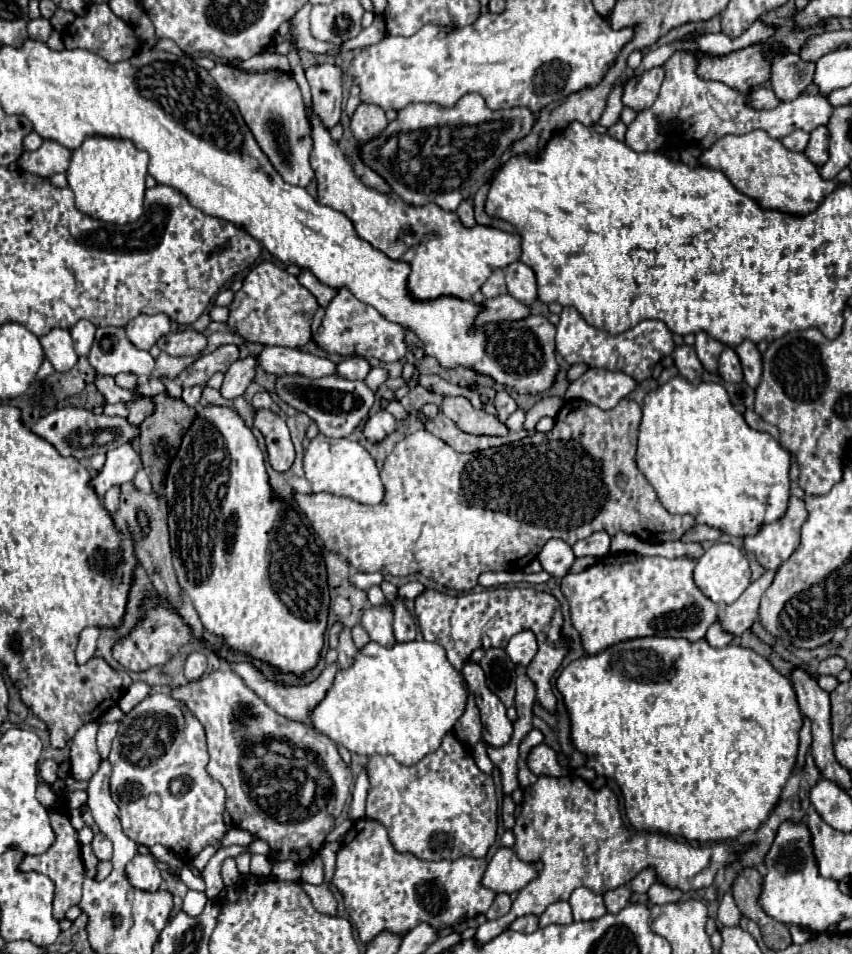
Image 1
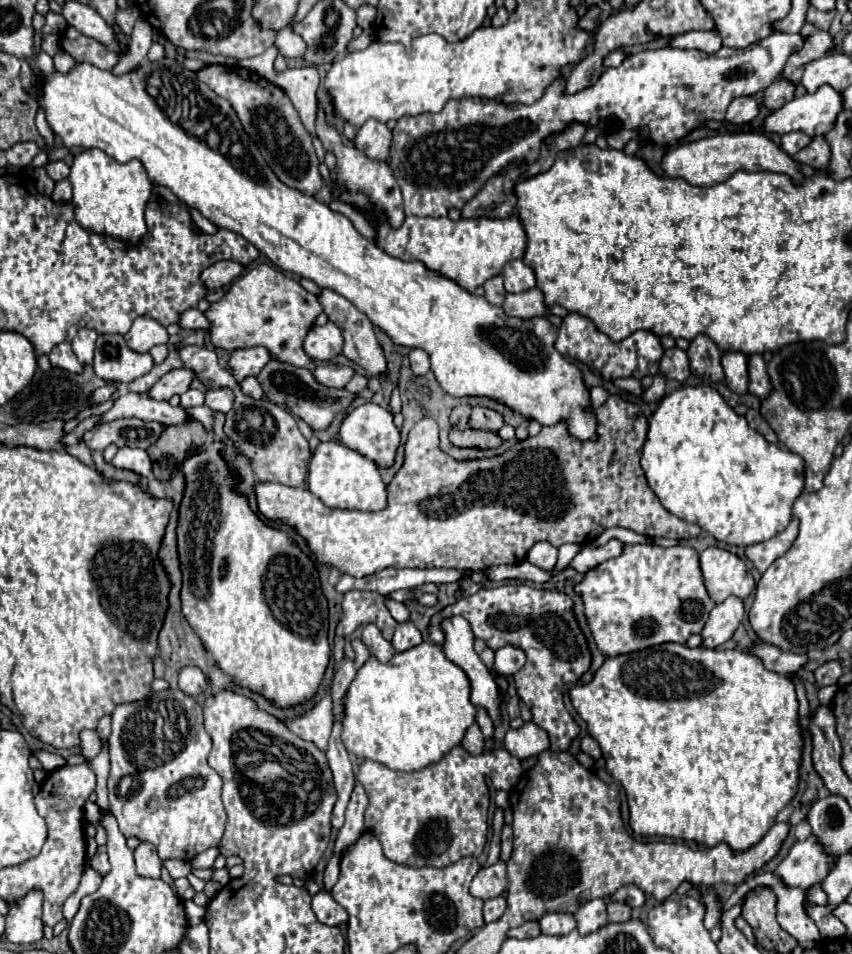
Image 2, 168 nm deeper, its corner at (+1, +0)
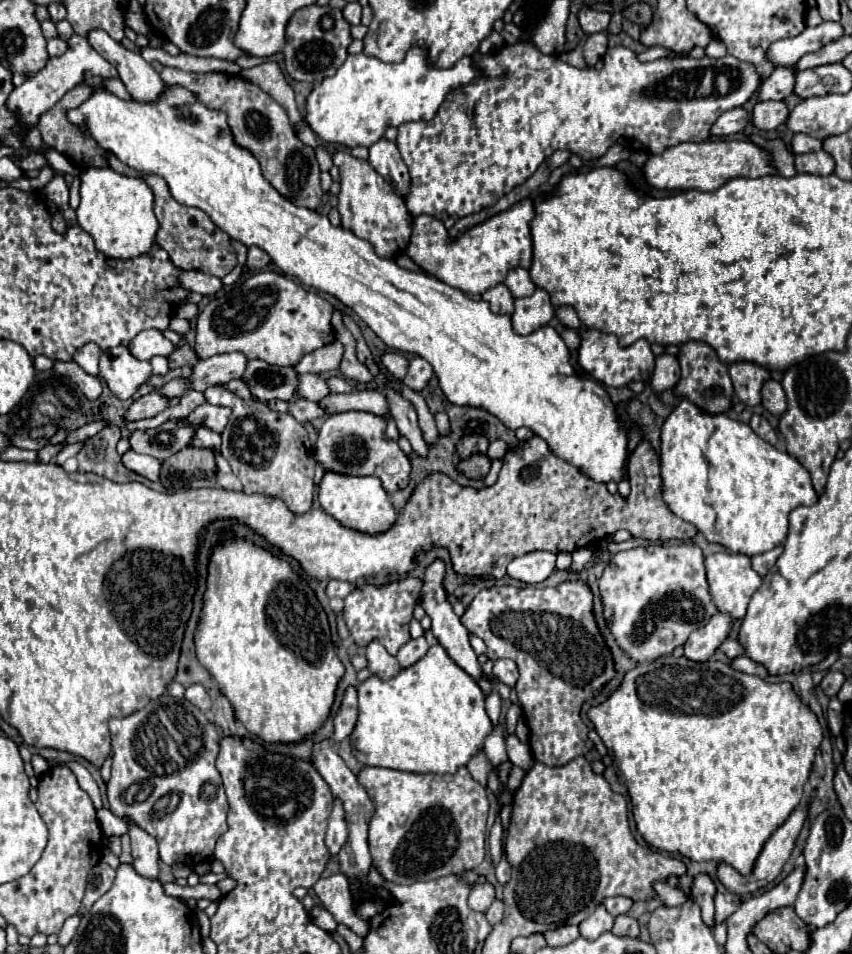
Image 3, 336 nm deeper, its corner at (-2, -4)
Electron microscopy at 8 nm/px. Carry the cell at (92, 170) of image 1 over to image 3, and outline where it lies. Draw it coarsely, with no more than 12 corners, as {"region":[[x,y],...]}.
{"region":[[108,166],[80,172],[78,226],[106,256],[152,248],[152,190]]}

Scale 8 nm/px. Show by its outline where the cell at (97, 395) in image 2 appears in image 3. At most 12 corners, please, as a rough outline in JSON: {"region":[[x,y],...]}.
{"region":[[64,442],[50,444],[38,452],[40,462],[52,462]]}

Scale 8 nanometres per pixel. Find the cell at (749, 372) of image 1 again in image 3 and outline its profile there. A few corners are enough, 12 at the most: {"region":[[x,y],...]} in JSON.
{"region":[[776,380],[762,386],[762,406],[780,416],[786,394]]}

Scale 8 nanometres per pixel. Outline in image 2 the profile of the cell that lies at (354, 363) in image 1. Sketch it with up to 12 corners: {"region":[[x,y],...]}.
{"region":[[319,364],[313,378],[327,388],[343,388],[353,374],[351,368]]}

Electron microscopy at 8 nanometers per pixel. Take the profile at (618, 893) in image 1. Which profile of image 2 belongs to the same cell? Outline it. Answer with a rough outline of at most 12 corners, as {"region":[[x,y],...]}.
{"region":[[609,902],[609,922],[625,922],[631,908],[623,902]]}

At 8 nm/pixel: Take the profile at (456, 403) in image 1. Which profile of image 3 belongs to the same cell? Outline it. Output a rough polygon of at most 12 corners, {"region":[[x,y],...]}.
{"region":[[472,454],[458,462],[458,470],[470,478],[484,478],[492,460]]}

